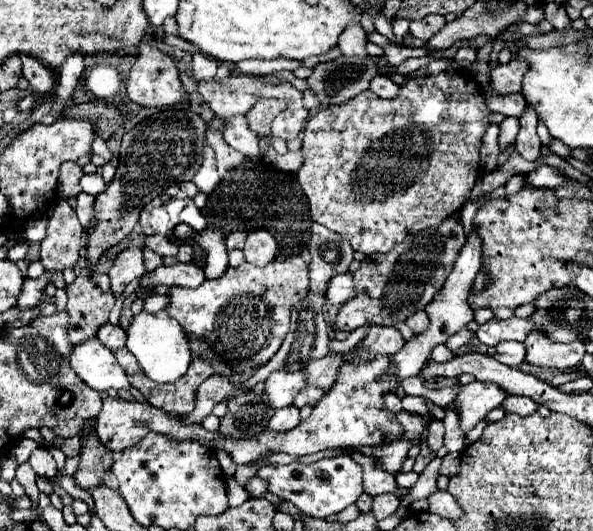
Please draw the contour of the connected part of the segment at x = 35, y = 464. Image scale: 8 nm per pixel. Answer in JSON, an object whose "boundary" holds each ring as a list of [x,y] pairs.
{"boundary":[[[37,448],[31,456],[29,456],[29,464],[35,470],[37,476],[45,476],[45,478],[53,478],[57,474],[57,466],[53,456],[49,454],[49,450],[45,448]]]}

